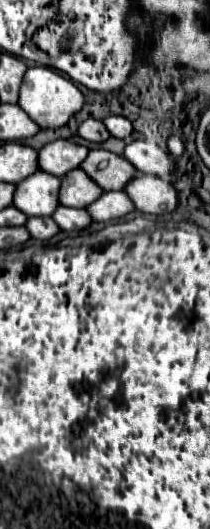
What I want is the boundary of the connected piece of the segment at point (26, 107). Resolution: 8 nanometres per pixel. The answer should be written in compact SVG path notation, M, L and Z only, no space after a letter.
M34 66L34 68L28 68L24 76L18 104L40 128L60 128L60 126L66 126L68 120L82 110L84 96L76 88L76 84L66 76L62 76L60 72L54 72L52 68L46 68L46 66L44 68Z

